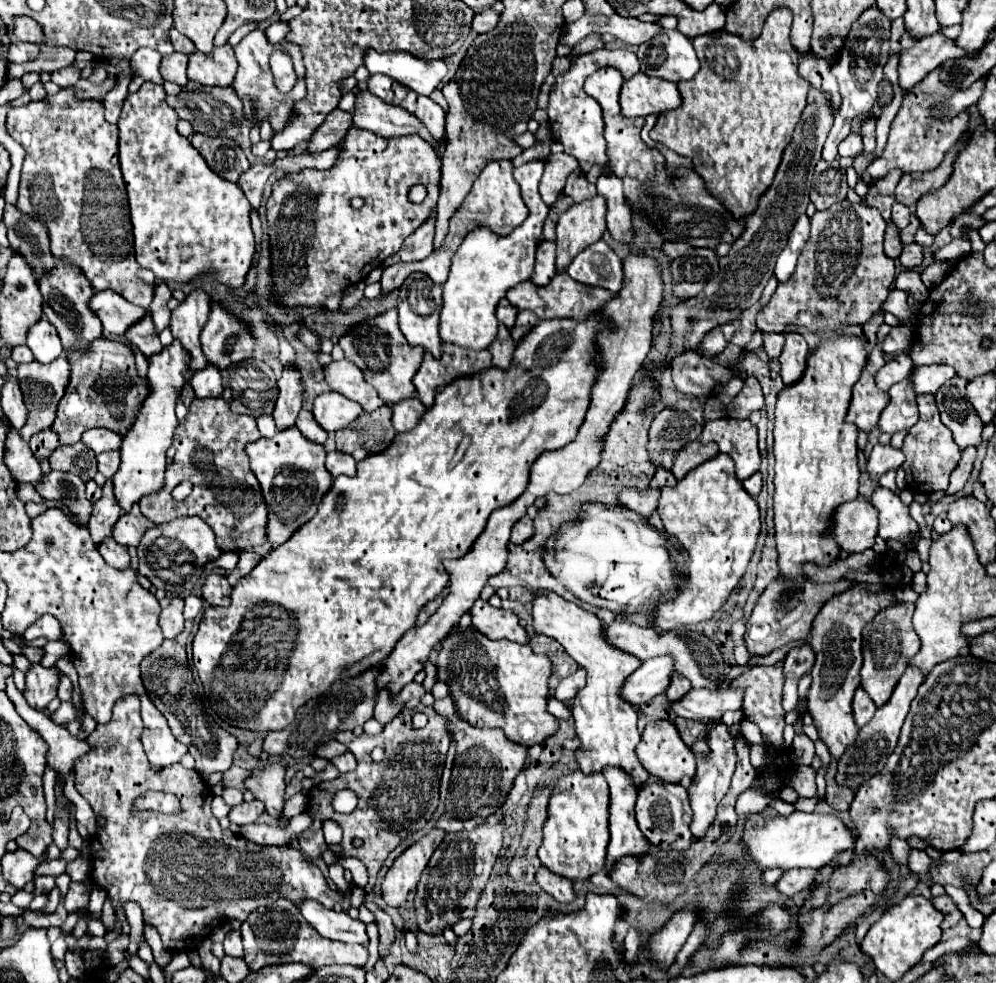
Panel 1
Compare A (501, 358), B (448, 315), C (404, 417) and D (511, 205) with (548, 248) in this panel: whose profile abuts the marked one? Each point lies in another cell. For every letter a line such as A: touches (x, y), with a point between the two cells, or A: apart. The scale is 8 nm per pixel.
A: apart
B: touches (534, 261)
C: apart
D: apart

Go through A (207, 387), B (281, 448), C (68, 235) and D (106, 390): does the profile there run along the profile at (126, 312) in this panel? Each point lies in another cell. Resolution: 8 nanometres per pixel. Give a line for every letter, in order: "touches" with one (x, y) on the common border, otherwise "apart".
A: apart
B: apart
C: touches (122, 296)
D: touches (112, 336)

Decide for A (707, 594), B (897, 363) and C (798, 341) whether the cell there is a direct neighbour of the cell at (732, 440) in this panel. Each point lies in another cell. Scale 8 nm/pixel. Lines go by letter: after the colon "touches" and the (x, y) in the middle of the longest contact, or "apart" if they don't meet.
A: touches (734, 464)
B: apart
C: apart

